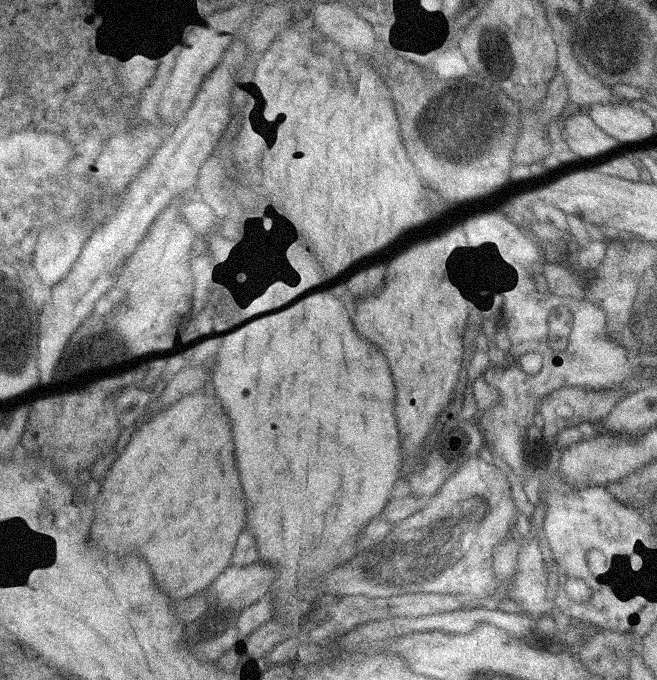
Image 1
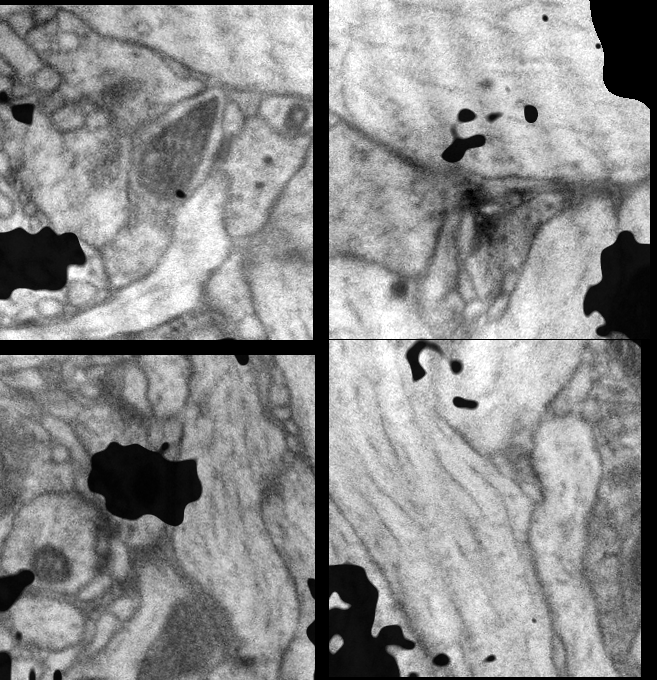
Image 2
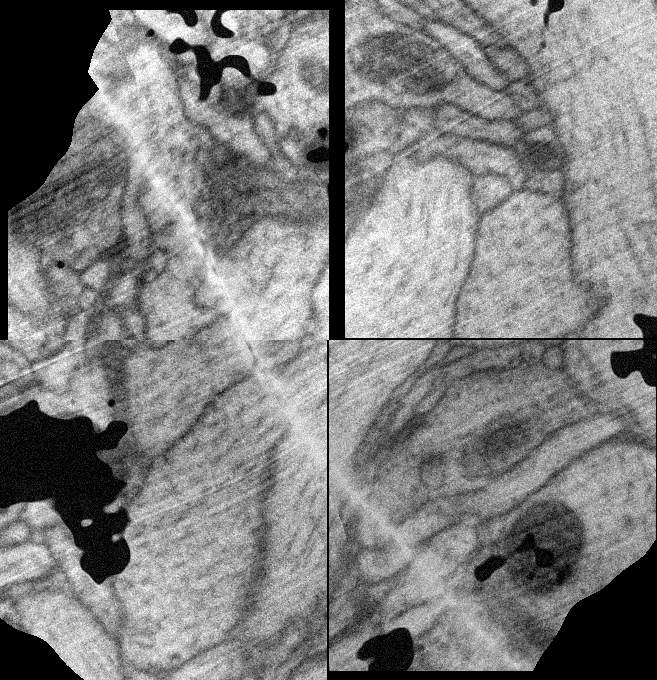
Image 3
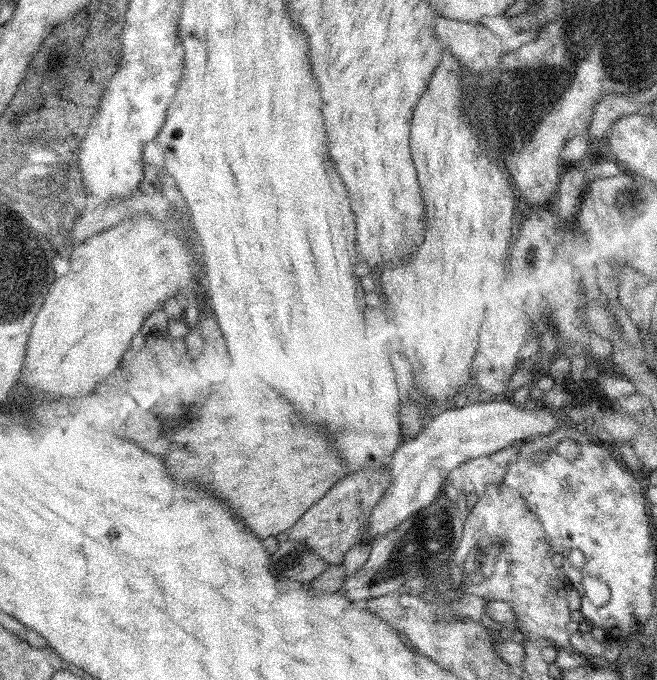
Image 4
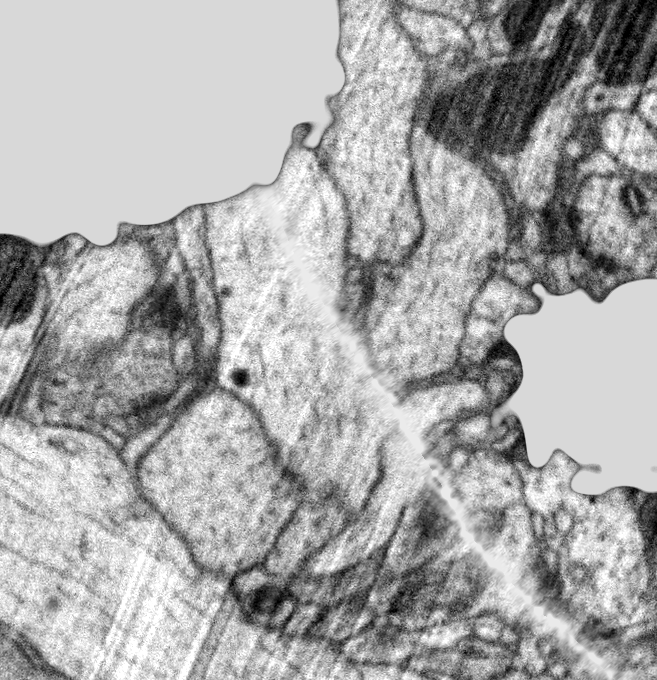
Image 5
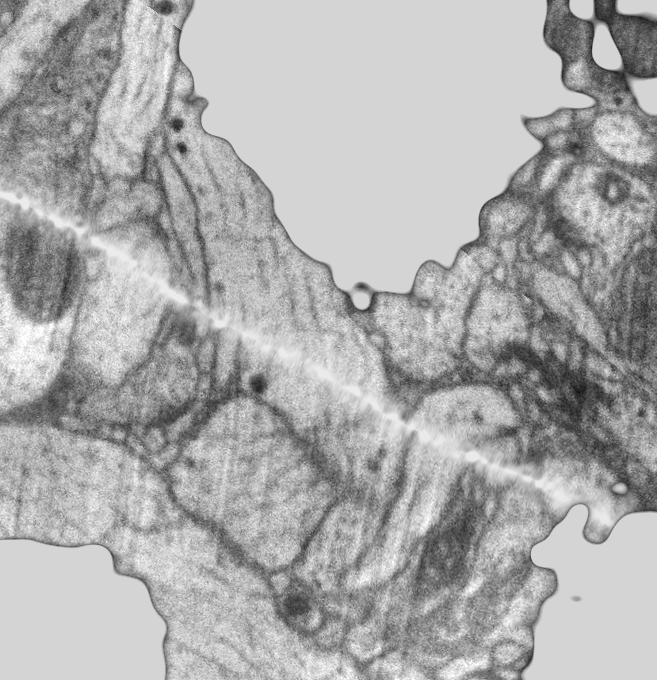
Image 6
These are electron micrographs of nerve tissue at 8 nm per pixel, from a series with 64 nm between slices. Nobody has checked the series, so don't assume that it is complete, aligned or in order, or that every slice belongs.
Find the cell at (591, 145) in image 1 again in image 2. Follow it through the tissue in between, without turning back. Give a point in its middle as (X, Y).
(50, 625)

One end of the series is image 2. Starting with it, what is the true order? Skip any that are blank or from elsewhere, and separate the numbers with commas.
2, 4, 6, 5, 3, 1

